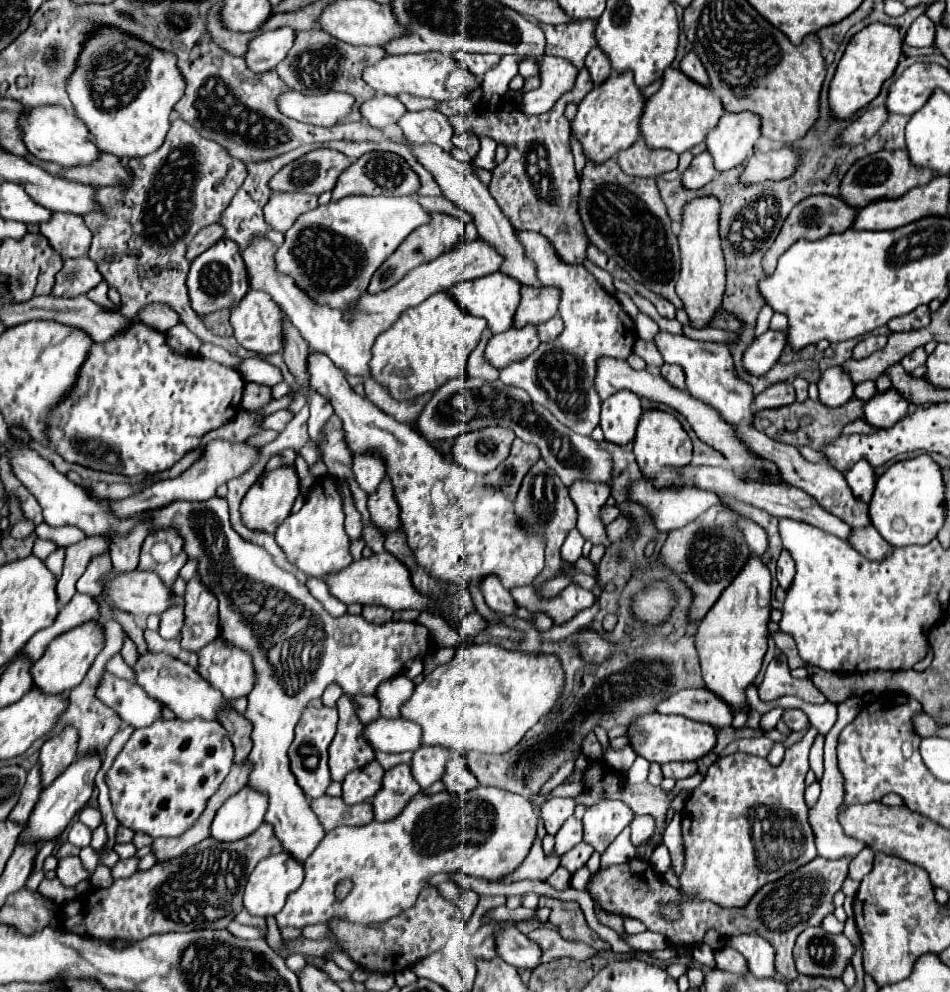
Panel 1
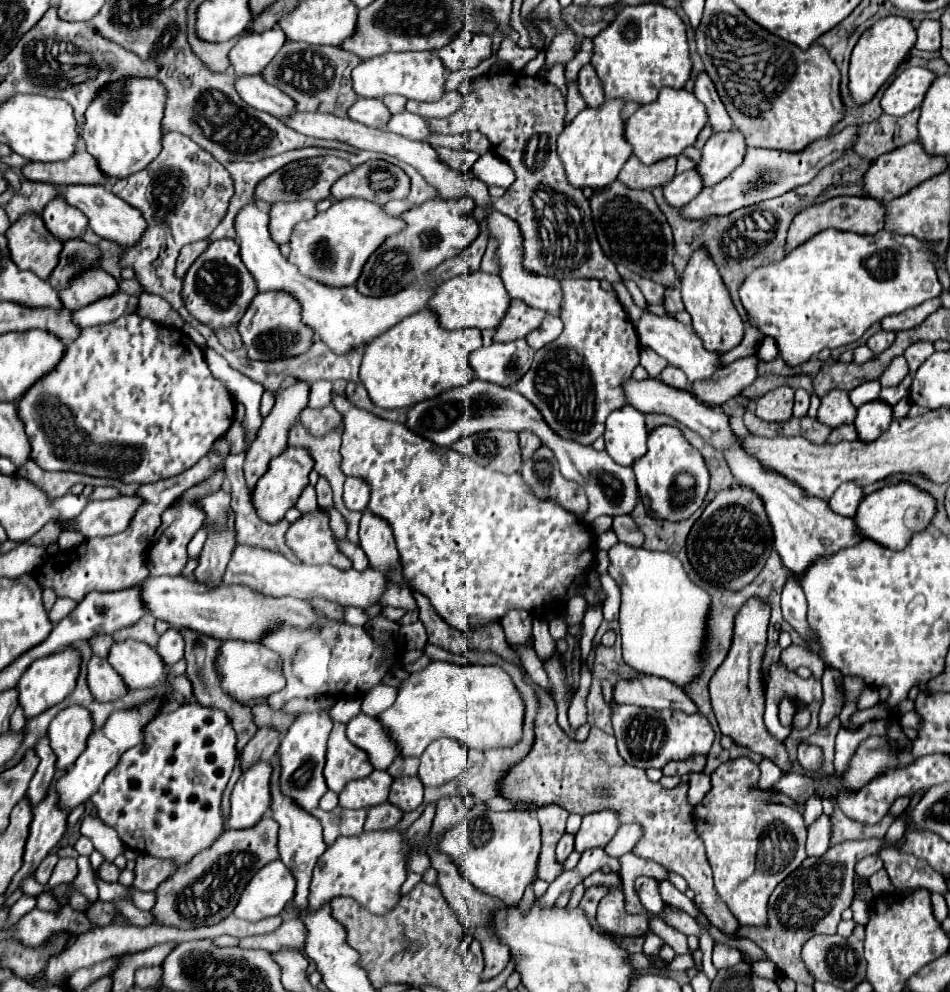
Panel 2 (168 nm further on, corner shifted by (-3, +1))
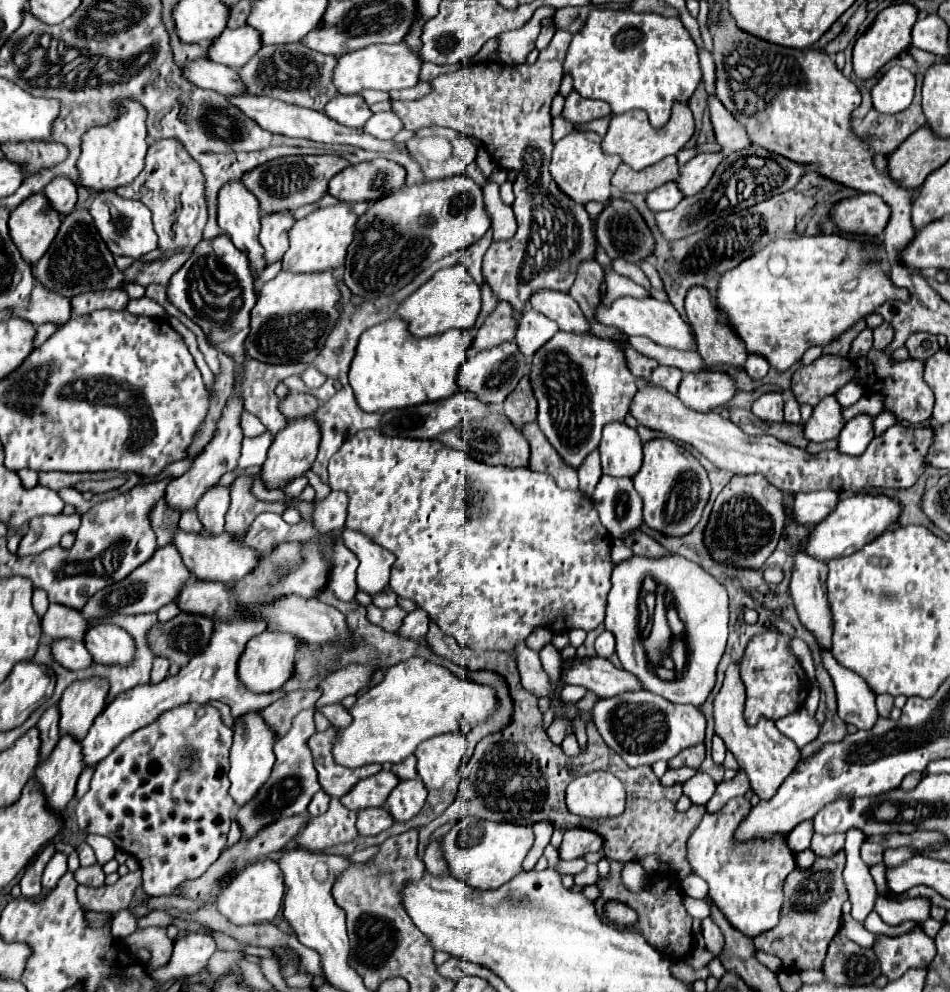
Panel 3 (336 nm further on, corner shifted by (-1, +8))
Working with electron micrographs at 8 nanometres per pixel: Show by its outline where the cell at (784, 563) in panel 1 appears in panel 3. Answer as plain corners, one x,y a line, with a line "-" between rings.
820,648
820,656
836,688
838,716
848,724
854,724
856,728
868,730
870,726
874,726
878,718
874,704
876,694
870,690
866,680
854,674
852,670
846,670
842,664
838,664
838,660
832,656
828,648

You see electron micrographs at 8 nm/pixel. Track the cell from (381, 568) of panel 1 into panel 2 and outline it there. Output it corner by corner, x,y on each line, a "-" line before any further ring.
236,545
230,557
230,563
224,571
222,583
238,583
238,585
248,585
250,589
256,589
258,593
272,595
272,597
284,597
292,595
304,601
310,601
314,597
324,597
328,601
340,603
344,607
354,605
354,607
370,607
378,603
378,597
384,593
386,587
386,577
380,571
366,569
366,571
340,571
332,565
304,565
304,563
292,563
280,553
268,551
268,549
256,549
250,545

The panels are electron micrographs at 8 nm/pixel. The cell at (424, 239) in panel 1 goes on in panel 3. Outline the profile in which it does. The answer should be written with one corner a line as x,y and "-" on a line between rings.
466,176
404,186
374,202
358,222
358,238
346,256
344,284
366,300
390,296
412,282
432,262
478,242
490,228
482,188

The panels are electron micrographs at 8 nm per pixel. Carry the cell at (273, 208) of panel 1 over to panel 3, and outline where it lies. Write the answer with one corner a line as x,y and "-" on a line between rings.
290,210
272,212
262,216
262,232
260,242
266,250
266,262
272,264
284,256
284,250
288,248
288,232
296,224
296,218

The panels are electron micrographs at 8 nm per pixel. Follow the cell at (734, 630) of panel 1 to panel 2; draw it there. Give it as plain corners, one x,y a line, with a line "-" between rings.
750,599
740,609
734,623
734,641
732,641
730,653
710,681
710,697
712,697
712,709
714,709
722,735
732,737
736,745
762,755
762,759
768,759
780,765
782,773
790,773
792,761
788,757
784,743
766,731
764,719
762,719
764,701
766,701
766,689
762,683
762,657
766,647
768,621
770,621
770,609
760,599

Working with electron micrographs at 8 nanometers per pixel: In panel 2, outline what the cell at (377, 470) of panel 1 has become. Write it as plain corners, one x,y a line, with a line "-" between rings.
348,477
344,483
344,505
350,511
364,511
368,505
368,485
362,479

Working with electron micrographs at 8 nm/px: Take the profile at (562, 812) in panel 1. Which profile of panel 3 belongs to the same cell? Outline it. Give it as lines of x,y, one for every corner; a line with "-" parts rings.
540,820
540,822
534,824
536,840
534,840
534,846
532,846
530,854
526,856
526,862
522,864
522,866
526,866
526,870
532,870
534,864
538,862
538,858
544,854
544,848
550,844
552,832
554,832
554,822
550,822
550,820

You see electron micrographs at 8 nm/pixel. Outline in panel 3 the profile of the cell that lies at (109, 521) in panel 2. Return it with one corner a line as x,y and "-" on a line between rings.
50,514
50,516
38,516
30,520
30,530
22,538
18,556
30,556
40,554
42,550
56,546
66,532
76,532
82,524
82,514

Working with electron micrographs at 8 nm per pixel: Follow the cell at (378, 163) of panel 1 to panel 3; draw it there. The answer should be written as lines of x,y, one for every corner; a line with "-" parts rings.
376,158
338,172
328,186
328,192
344,202
376,202
400,190
406,180
406,170
386,158

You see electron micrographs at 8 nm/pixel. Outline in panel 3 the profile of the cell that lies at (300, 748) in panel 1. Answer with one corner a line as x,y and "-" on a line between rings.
308,708
308,710
302,710
292,720
290,732
286,736
282,736
280,740
276,740
276,744
274,744
276,764
270,774
270,780
258,790
258,794
252,798
252,802
242,806
236,814
236,820
242,826
244,838
254,836
260,830
260,826
268,826
270,822
274,822
278,818
306,814
306,808
308,808
312,796
320,790
318,772
314,768
314,756
308,748
308,738
314,734
314,730
316,730
314,710

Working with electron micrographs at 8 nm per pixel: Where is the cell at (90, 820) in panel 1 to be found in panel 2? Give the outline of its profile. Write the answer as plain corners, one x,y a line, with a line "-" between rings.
84,817
80,831
92,841
94,849
102,853
106,861
114,861
120,853
124,853
124,845
118,839
118,833
112,827
104,825
98,817

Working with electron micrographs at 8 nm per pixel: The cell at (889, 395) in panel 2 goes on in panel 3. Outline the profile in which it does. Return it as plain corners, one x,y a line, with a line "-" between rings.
866,394
854,406
850,406
850,408
844,410
844,418
850,420
856,414
862,414
862,412
870,412
872,416
876,416
882,410
884,410
884,396
882,394

